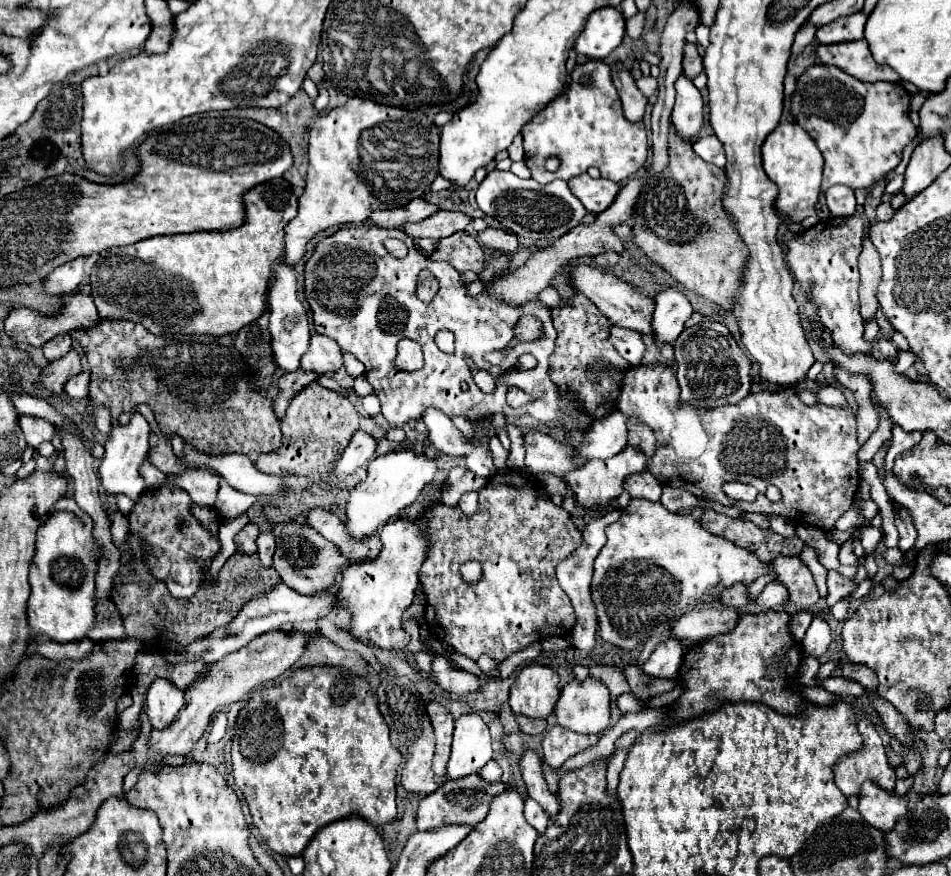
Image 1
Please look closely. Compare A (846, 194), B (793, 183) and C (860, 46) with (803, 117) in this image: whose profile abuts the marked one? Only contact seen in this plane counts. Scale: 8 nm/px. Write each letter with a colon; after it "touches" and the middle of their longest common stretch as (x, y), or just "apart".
A: touches (840, 184)
B: touches (818, 149)
C: touches (853, 75)

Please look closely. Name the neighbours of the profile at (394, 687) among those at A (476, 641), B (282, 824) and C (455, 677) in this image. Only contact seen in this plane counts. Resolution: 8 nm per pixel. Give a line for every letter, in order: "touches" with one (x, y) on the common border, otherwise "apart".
A: apart
B: touches (389, 734)
C: apart

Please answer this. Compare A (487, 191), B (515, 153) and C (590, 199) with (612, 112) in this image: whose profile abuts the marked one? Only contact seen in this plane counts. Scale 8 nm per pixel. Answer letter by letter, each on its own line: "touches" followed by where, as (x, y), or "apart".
A: touches (547, 183)
B: touches (523, 146)
C: touches (610, 179)

